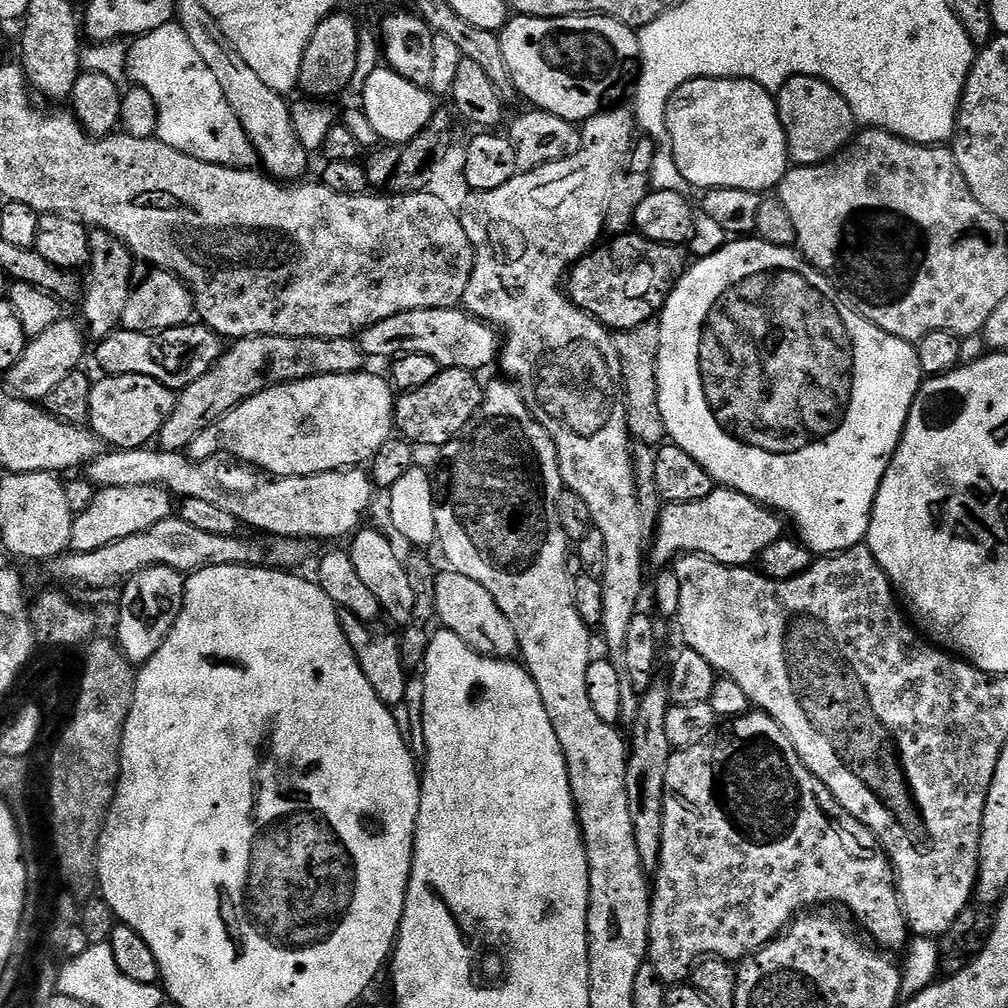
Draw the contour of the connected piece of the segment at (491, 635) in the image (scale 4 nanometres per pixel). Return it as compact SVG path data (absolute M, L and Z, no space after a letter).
M444 570L436 577L437 588L437 621L441 621L443 631L458 634L466 646L470 646L478 654L493 656L496 660L512 660L520 651L518 634L514 634L514 626L510 626L510 618L502 614L502 606L494 602L494 594L486 590L474 578L466 578L466 574L458 574Z

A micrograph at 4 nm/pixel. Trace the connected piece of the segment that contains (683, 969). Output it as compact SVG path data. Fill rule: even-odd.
M749 710L745 716L737 716L721 723L716 731L710 734L710 738L698 742L698 746L682 748L671 753L666 771L662 858L656 878L650 888L652 909L648 919L647 963L652 964L654 970L658 970L660 977L669 986L683 985L691 977L693 968L705 958L719 958L729 962L743 961L753 952L759 952L771 944L797 916L817 906L828 906L824 904L841 904L842 907L848 908L847 915L853 921L856 919L873 936L871 939L889 953L896 954L899 948L900 951L907 949L910 943L908 919L902 910L900 895L896 889L896 873L887 852L884 851L884 845L865 824L852 819L848 811L836 801L834 794L830 794L826 785L808 769L806 762L802 762L786 730L782 730L782 726L778 726L778 722L770 718L770 714L759 710Z

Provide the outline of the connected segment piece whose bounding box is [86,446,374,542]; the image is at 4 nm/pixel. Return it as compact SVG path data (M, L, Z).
M156 446L142 448L117 448L105 451L86 466L86 476L97 489L117 488L118 486L158 486L165 488L173 497L189 500L202 498L234 514L245 529L257 528L269 532L269 537L285 536L299 540L340 540L351 537L361 527L364 515L372 504L374 485L367 471L353 466L338 472L319 472L313 476L275 476L248 462L241 462L223 450L205 460L193 460L184 452L165 452Z

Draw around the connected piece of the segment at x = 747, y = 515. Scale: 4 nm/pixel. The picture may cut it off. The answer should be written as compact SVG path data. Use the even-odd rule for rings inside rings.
M723 486L713 487L712 493L698 502L682 502L681 504L665 503L660 509L660 518L654 529L656 541L650 544L650 560L656 566L668 566L681 556L707 556L709 560L716 560L727 568L742 568L759 561L762 550L770 546L770 542L778 542L785 535L784 524L772 509L751 500L746 494L736 492L732 488Z

